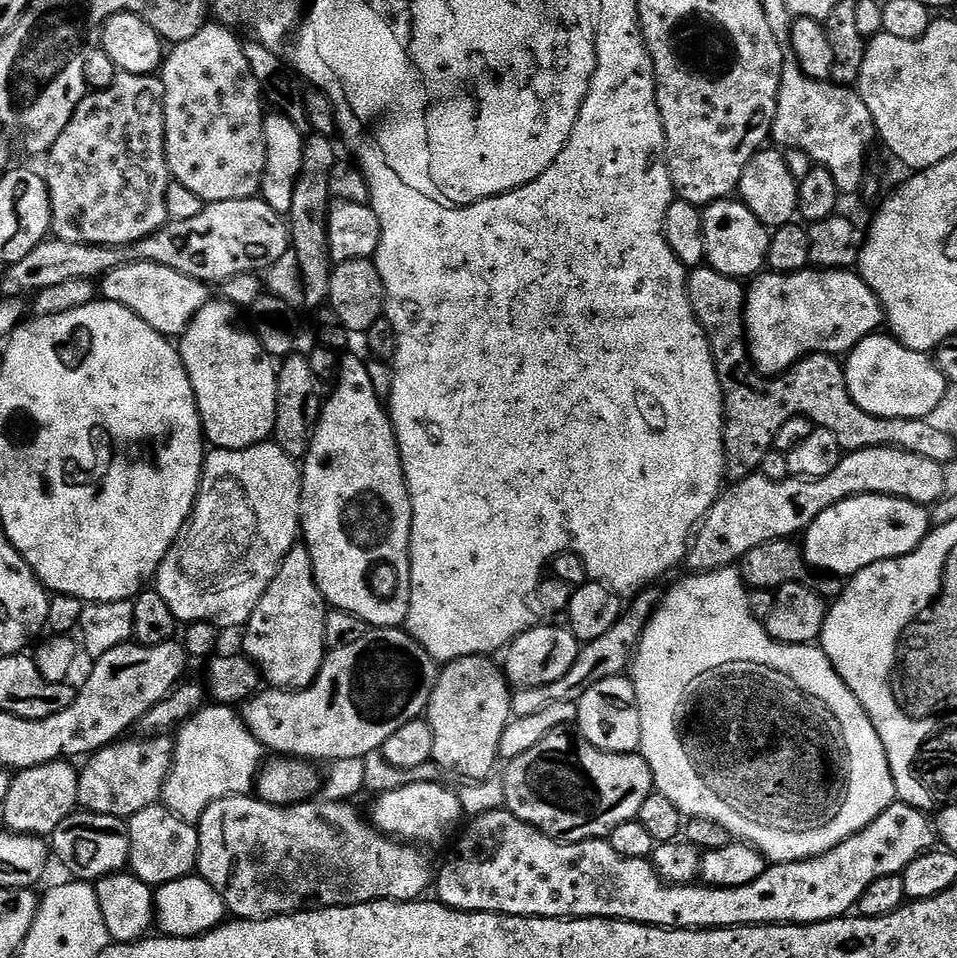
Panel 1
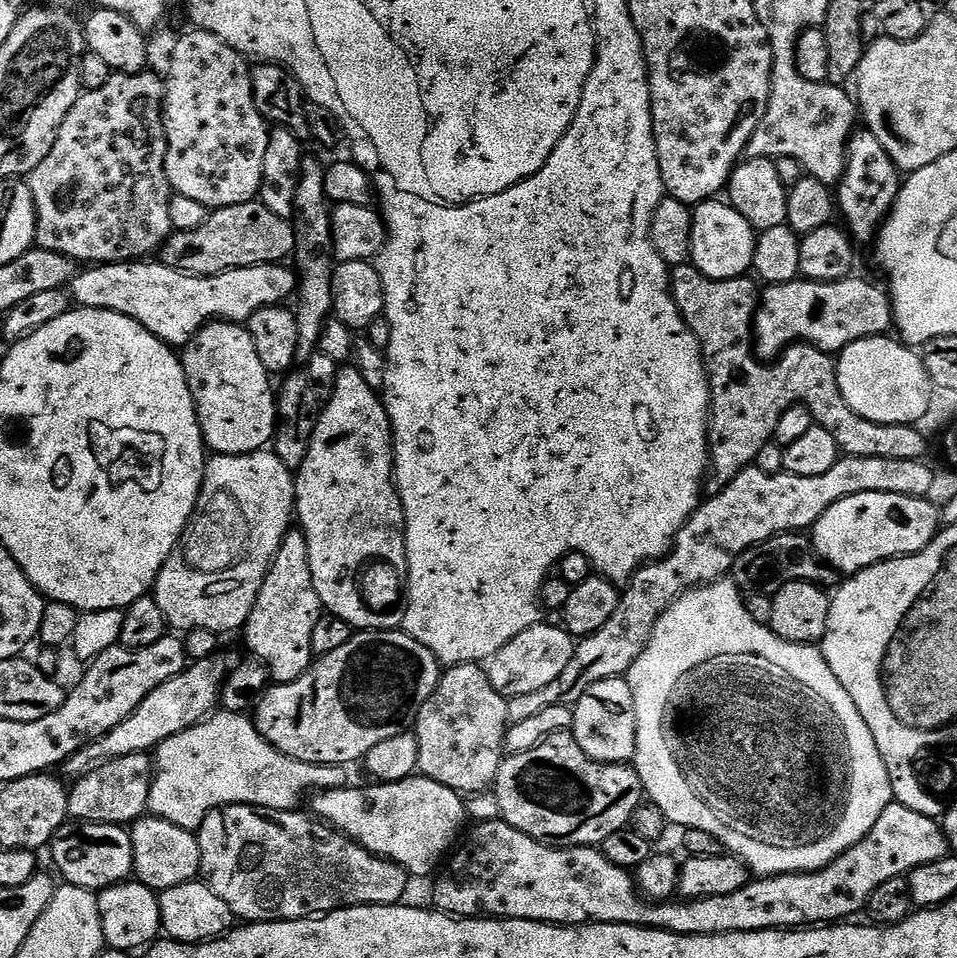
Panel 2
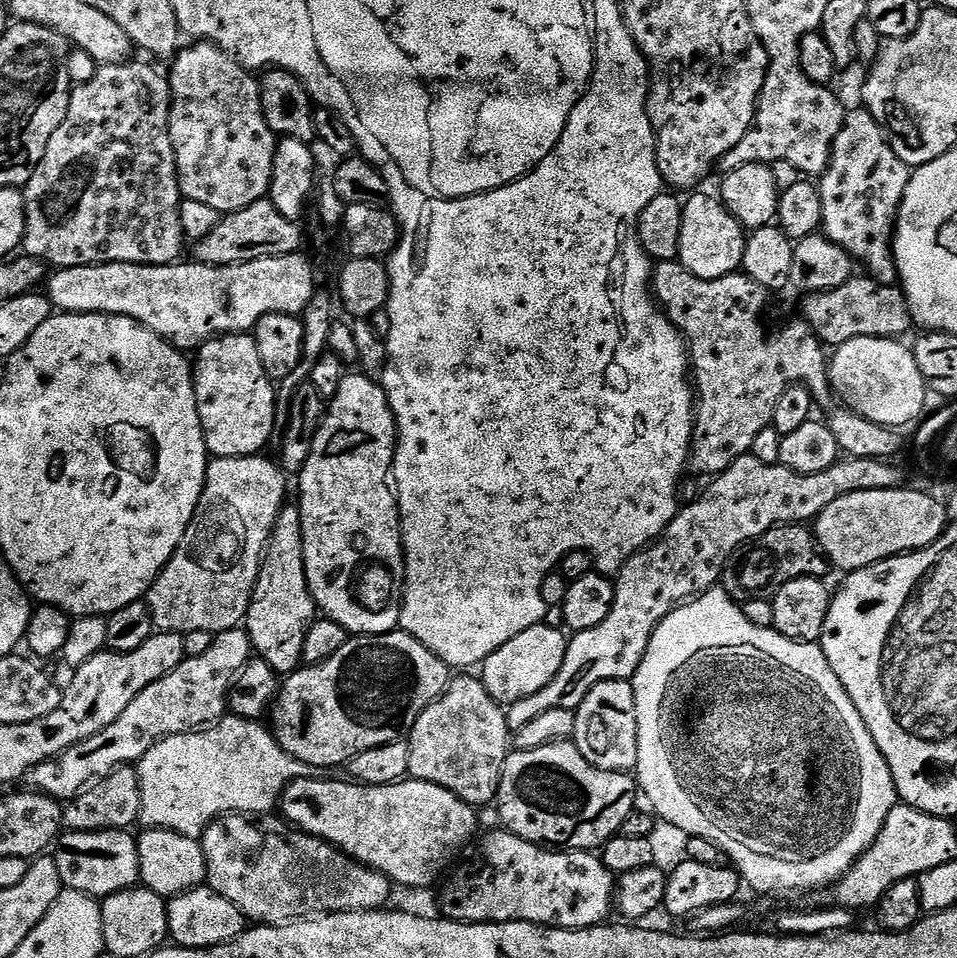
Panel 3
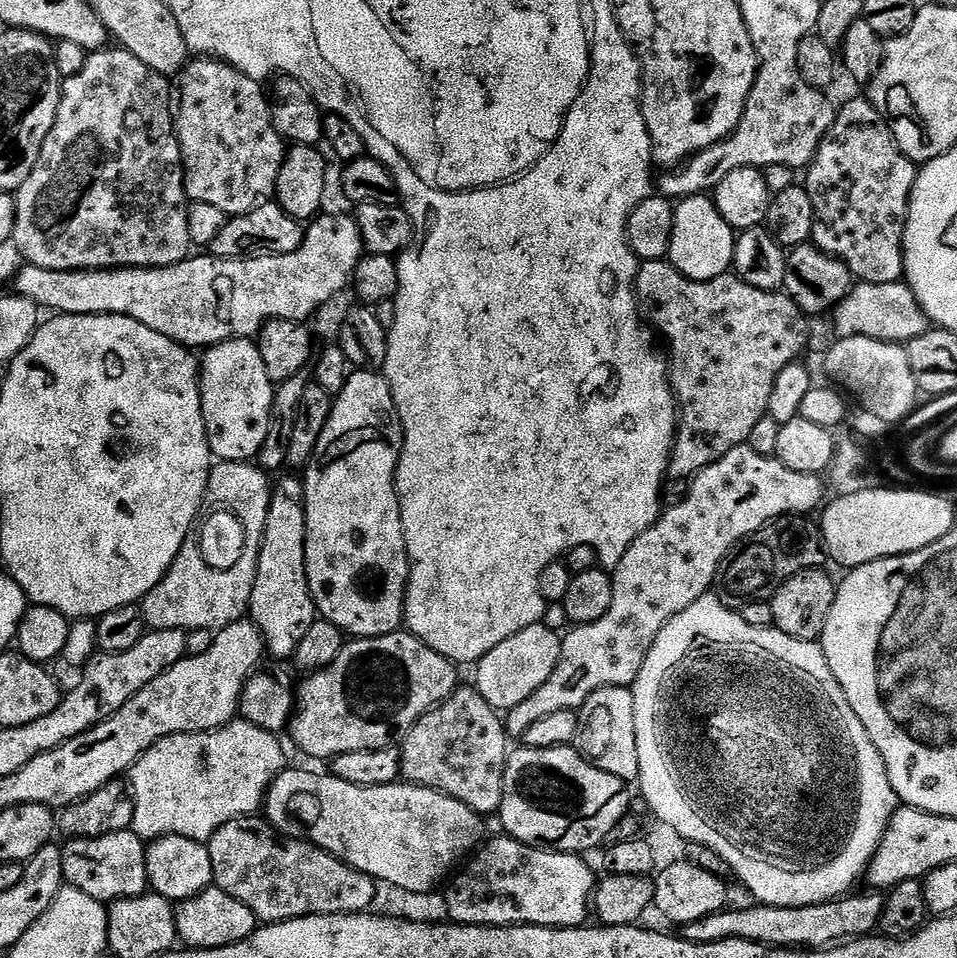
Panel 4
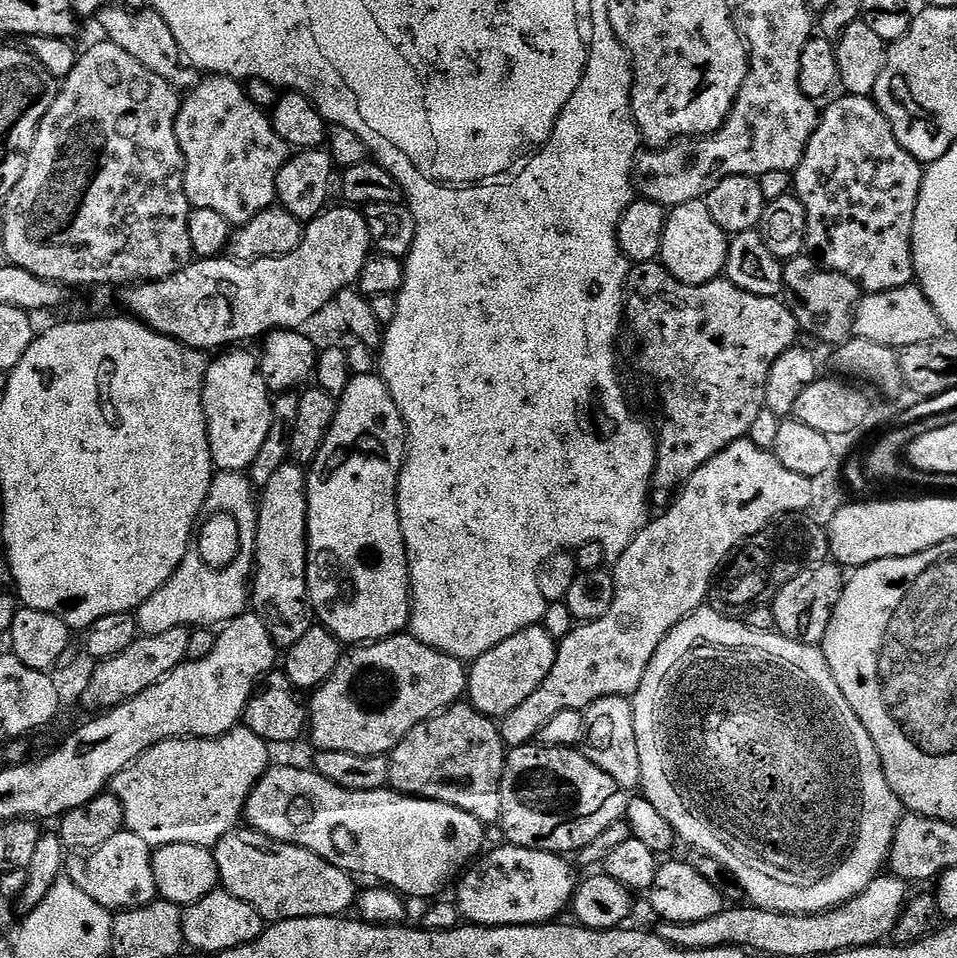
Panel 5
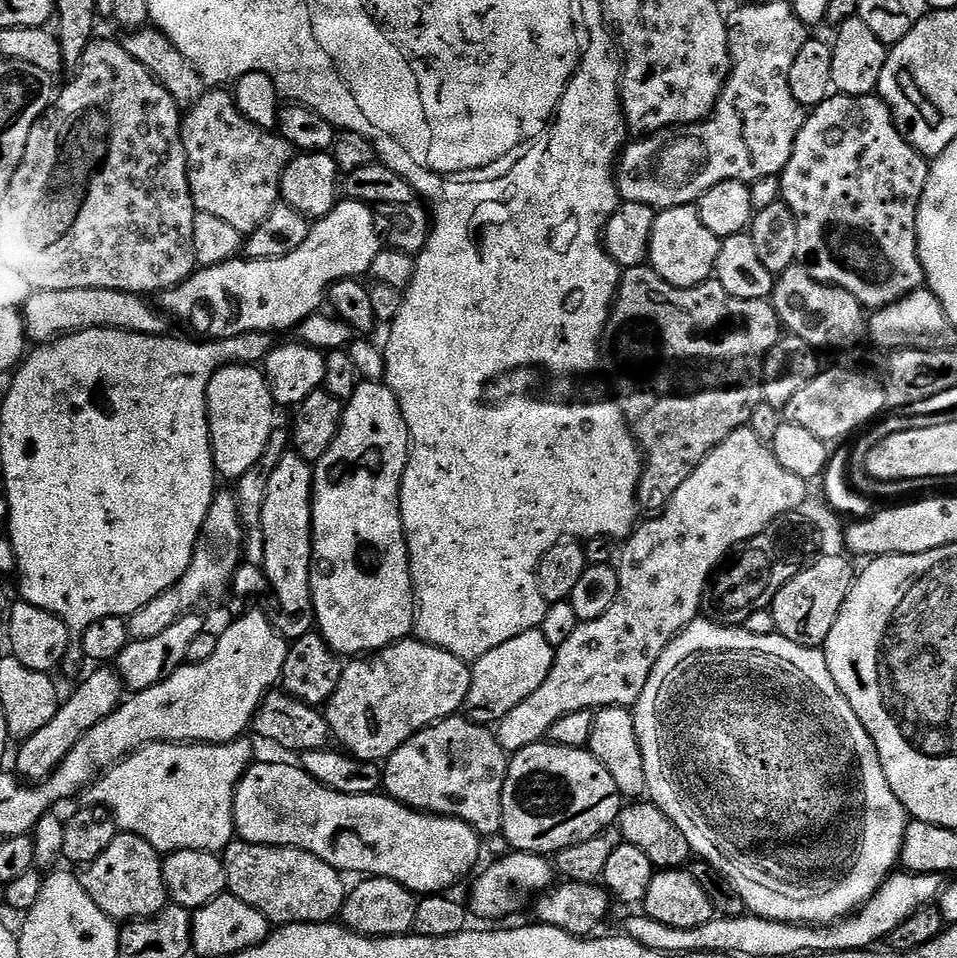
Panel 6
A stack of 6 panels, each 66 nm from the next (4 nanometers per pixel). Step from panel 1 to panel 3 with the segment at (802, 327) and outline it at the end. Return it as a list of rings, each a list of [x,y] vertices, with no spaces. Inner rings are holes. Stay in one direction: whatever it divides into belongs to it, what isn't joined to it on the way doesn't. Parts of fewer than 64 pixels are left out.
[[[864,274],[857,275],[828,292],[813,292],[805,295],[803,300],[802,319],[828,346],[839,346],[854,338],[886,338],[887,340],[904,338],[908,328],[913,327],[912,315],[903,291],[890,284],[880,284]]]

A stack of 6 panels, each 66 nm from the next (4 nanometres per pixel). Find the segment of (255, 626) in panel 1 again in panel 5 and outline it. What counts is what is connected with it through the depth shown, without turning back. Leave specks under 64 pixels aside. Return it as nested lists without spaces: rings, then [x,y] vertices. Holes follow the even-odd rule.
[[[295,462],[282,465],[270,477],[258,500],[250,608],[262,618],[272,641],[284,650],[298,642],[314,623],[308,599],[308,478],[305,469]]]

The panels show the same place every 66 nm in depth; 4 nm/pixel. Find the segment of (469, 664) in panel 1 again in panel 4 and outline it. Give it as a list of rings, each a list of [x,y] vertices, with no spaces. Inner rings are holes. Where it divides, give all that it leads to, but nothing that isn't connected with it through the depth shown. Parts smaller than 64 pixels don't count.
[[[474,686],[457,687],[450,698],[438,707],[421,716],[420,720],[404,736],[399,745],[400,774],[407,783],[418,787],[433,788],[435,791],[465,803],[473,811],[481,814],[496,814],[502,802],[504,771],[510,755],[510,737],[504,729],[501,713],[492,708]]]

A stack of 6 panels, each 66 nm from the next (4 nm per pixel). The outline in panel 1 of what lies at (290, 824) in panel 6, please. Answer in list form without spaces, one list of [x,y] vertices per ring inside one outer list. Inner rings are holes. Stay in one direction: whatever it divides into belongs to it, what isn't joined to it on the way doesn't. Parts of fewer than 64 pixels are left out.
[[[412,783],[398,790],[381,793],[370,812],[373,827],[384,835],[402,842],[418,846],[436,846],[446,841],[459,829],[459,822],[464,818],[459,795],[442,786],[443,783]]]

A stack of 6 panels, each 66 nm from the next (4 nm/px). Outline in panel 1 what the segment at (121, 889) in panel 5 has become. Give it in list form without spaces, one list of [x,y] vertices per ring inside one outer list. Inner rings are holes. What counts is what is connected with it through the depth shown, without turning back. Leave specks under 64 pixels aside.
[[[76,810],[54,830],[50,836],[50,848],[55,859],[57,856],[61,866],[72,875],[69,877],[80,882],[95,882],[129,867],[128,825],[119,816]]]

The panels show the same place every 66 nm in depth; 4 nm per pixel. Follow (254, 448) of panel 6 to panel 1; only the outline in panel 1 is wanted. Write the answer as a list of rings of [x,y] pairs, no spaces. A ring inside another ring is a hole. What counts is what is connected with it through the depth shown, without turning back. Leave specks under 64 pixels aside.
[[[209,299],[208,304],[198,310],[198,314],[178,340],[178,351],[194,390],[200,426],[204,430],[205,441],[213,449],[242,450],[255,444],[263,444],[272,436],[272,427],[276,421],[277,365],[273,357],[265,352],[255,332],[240,325],[236,312],[237,305],[228,303],[227,299]]]

